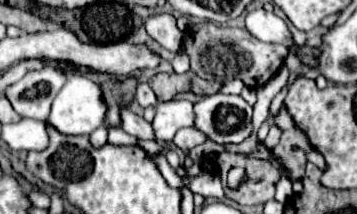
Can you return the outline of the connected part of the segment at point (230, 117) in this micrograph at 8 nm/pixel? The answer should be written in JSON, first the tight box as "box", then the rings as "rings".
{"box":[195,94,253,142],"rings":[[[213,94],[195,104],[195,128],[203,130],[213,142],[243,142],[251,134],[253,108],[241,96]]]}

